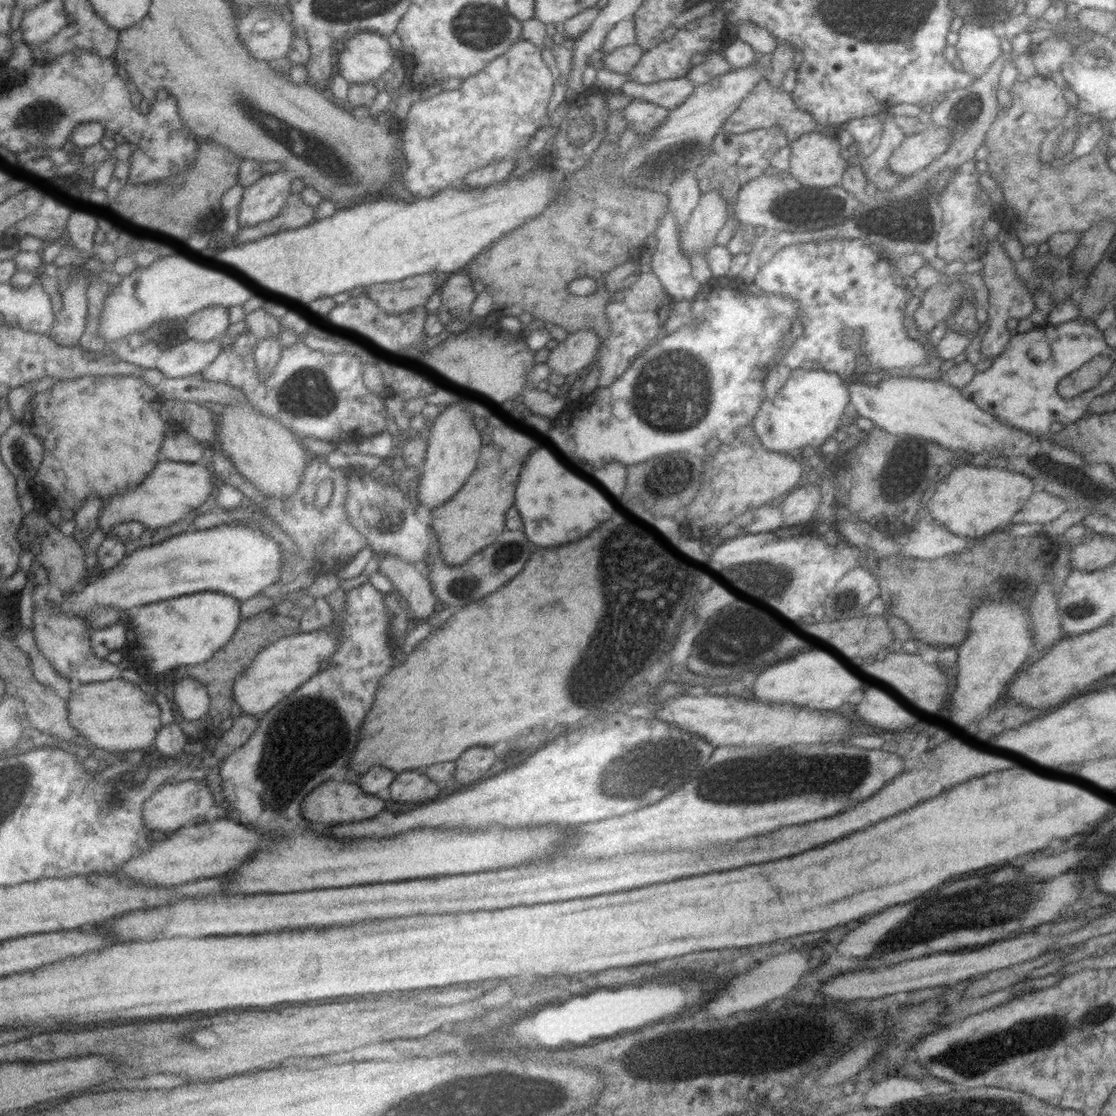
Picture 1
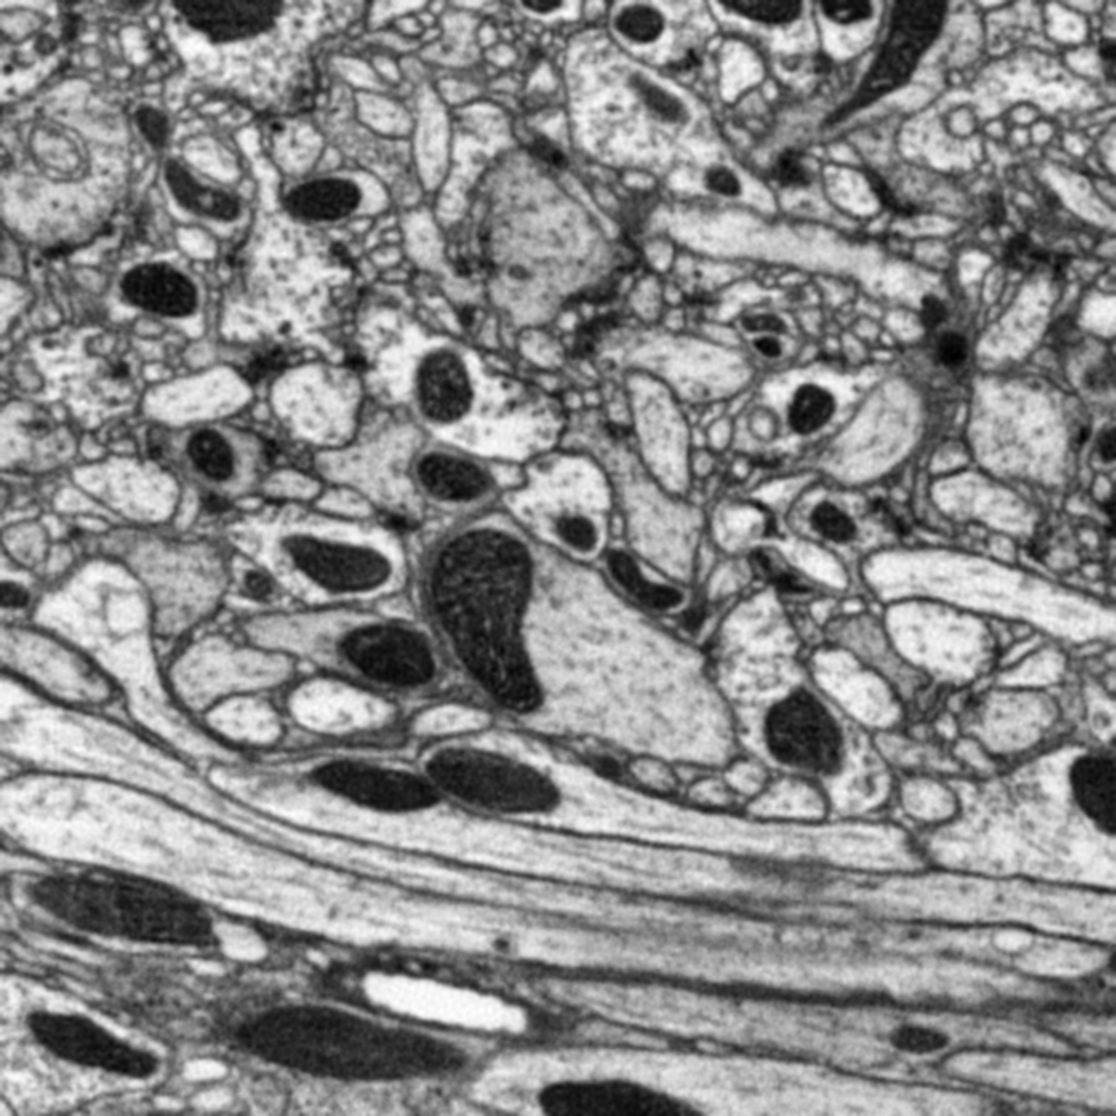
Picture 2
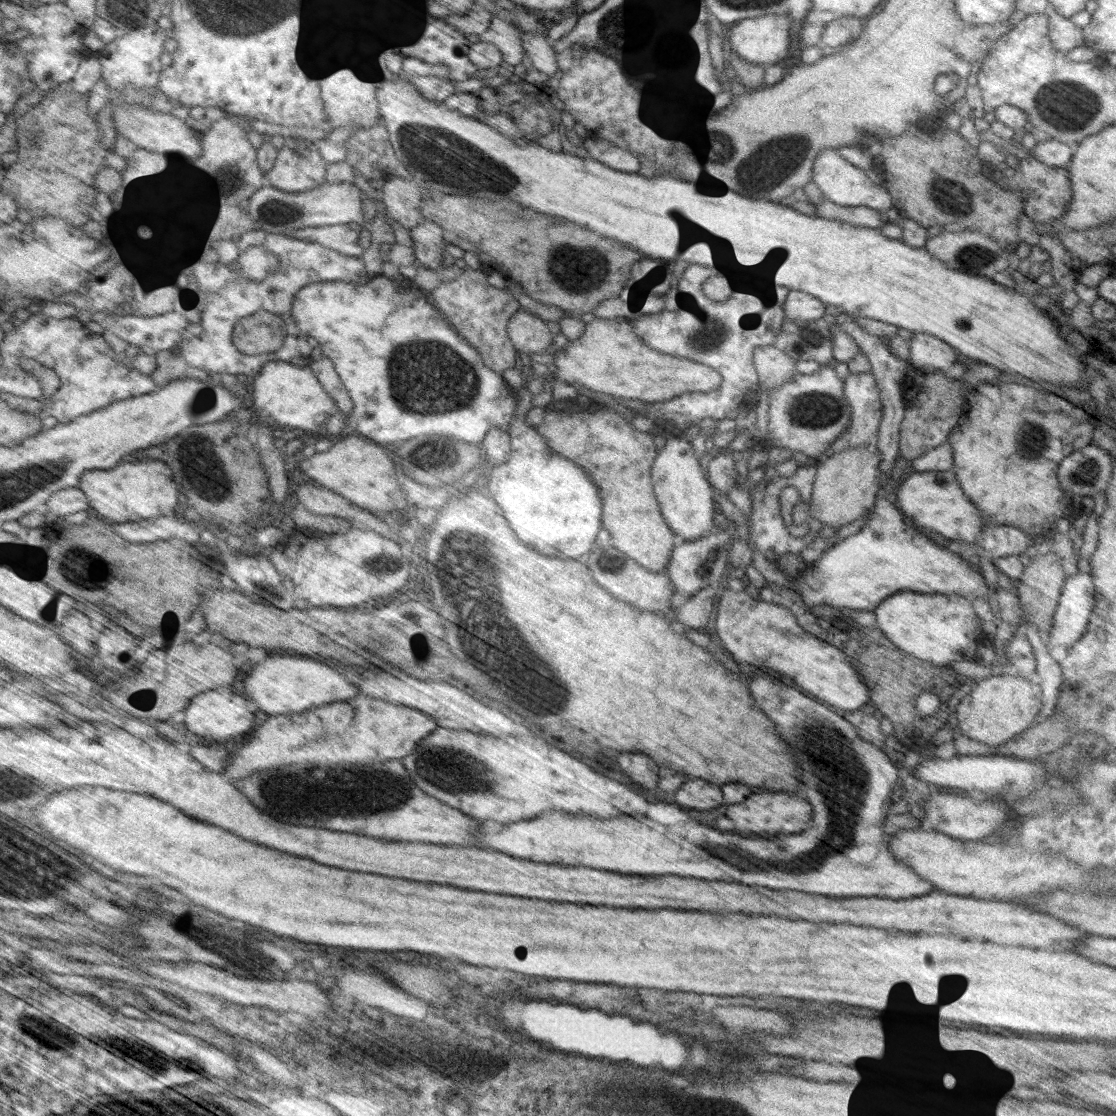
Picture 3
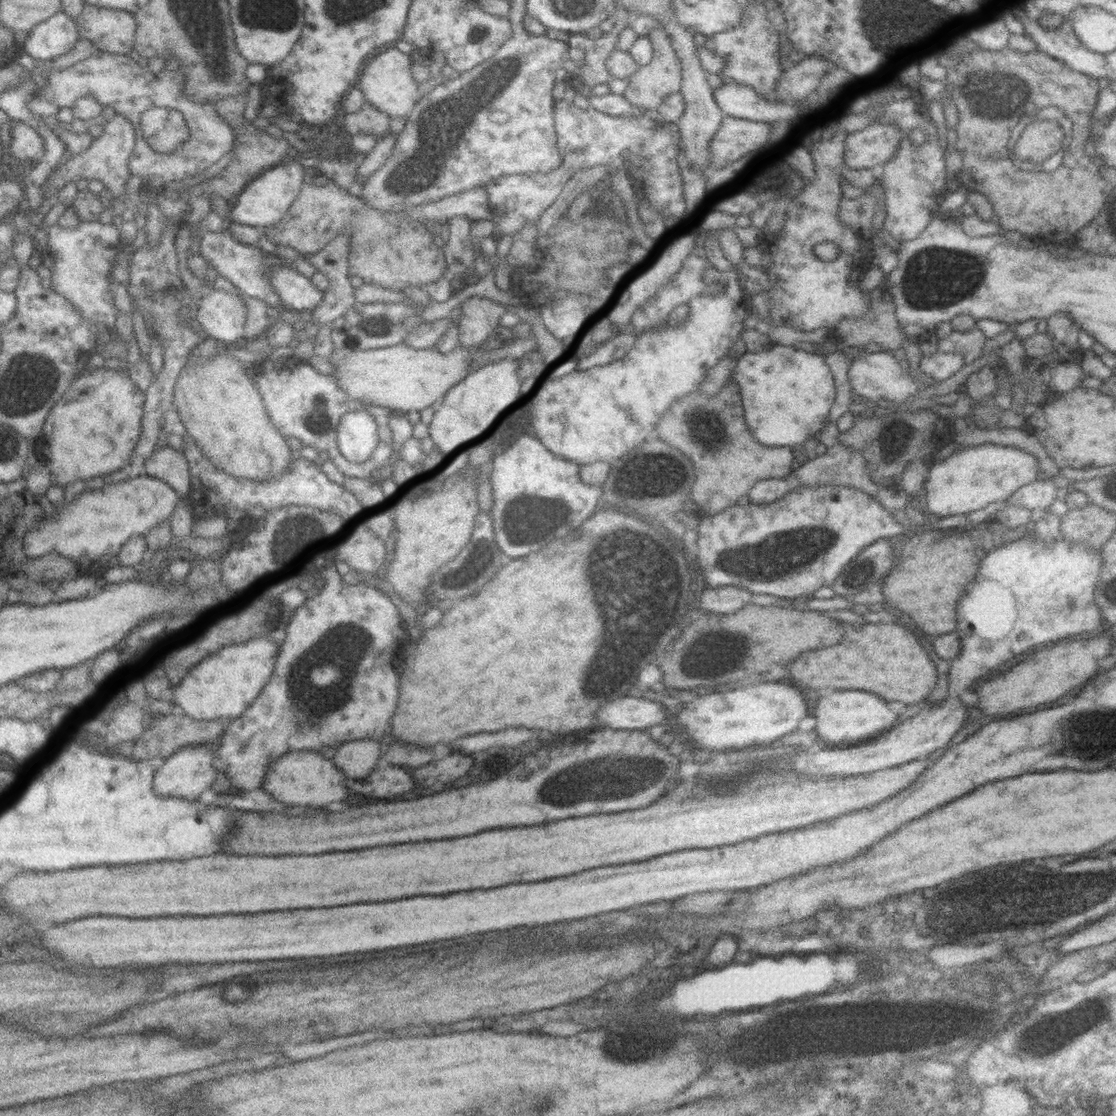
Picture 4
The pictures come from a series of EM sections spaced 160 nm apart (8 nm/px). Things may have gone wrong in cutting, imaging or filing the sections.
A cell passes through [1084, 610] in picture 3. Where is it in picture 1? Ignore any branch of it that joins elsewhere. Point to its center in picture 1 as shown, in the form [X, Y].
[63, 640]

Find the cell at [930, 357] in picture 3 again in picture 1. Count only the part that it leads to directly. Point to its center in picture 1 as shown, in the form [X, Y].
[210, 324]

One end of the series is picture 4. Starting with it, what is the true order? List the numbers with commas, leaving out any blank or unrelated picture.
4, 2, 1, 3

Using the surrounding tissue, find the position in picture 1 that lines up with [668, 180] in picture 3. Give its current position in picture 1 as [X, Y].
[442, 188]

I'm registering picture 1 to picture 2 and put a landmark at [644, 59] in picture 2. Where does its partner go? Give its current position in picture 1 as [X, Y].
[469, 63]

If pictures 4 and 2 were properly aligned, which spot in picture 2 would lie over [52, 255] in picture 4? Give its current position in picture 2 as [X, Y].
[1066, 252]

